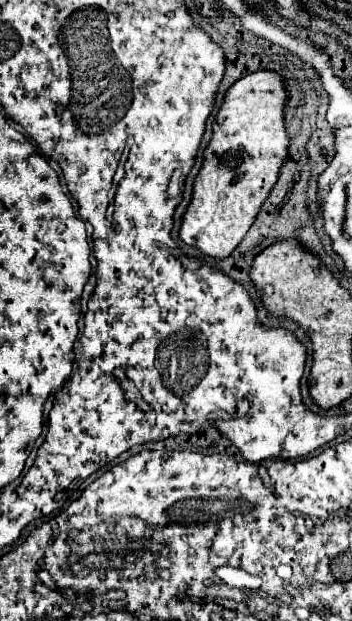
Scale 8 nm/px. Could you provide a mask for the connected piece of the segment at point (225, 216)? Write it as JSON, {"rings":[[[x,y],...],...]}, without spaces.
{"rings":[[[255,71],[233,83],[213,123],[213,137],[205,149],[203,167],[195,179],[193,201],[183,215],[181,239],[205,255],[225,259],[249,231],[289,155],[285,109],[289,93],[275,71]]]}

